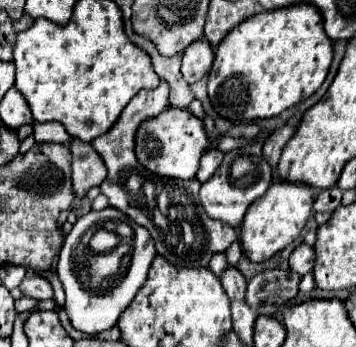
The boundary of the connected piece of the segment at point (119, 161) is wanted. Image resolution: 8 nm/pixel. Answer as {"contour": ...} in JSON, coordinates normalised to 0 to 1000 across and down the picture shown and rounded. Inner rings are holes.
{"contour":[[[455,228],[438,256],[399,256],[371,291],[354,303],[348,326],[326,349],[326,360],[281,389],[270,406],[258,406],[258,424],[275,429],[281,452],[292,458],[303,481],[303,510],[281,527],[281,556],[303,568],[309,591],[337,602],[348,620],[360,620],[371,637],[404,648],[427,695],[438,700],[438,723],[461,735],[489,764],[545,764],[545,769],[579,769],[596,729],[635,723],[640,706],[669,683],[663,660],[646,648],[629,648],[624,637],[590,631],[573,602],[562,602],[562,522],[528,516],[472,516],[438,510],[416,499],[416,487],[399,487],[376,447],[376,372],[404,349],[410,337],[433,337],[472,303],[472,268],[478,245]],[[449,550],[449,568],[444,568]],[[427,556],[427,562],[421,562]]]}

